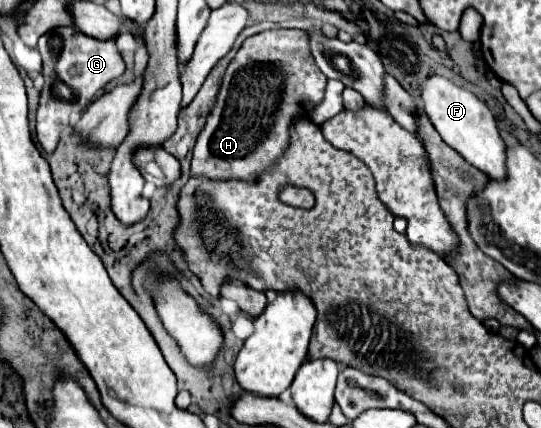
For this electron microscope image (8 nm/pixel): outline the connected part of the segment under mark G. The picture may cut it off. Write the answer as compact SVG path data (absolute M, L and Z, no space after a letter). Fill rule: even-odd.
M53 28L39 38L39 52L43 56L43 78L45 88L41 92L41 102L37 110L37 138L43 146L45 154L55 152L59 142L59 134L79 116L85 112L93 96L105 88L111 80L117 80L125 72L125 62L121 60L115 40L101 42L95 40L75 28ZM61 82L69 88L61 88Z

